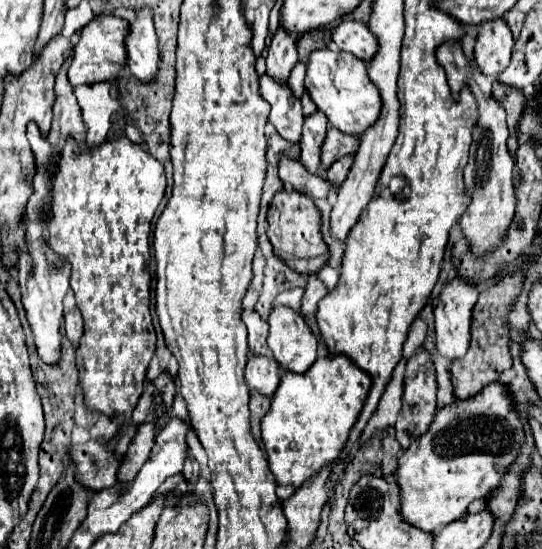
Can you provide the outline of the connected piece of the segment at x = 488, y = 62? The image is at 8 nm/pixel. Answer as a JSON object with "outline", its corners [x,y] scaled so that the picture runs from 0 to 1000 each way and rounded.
{"outline":[[[908,35],[900,42],[882,46],[875,111],[893,137],[919,140],[941,115],[945,86],[945,56],[930,35]]]}

